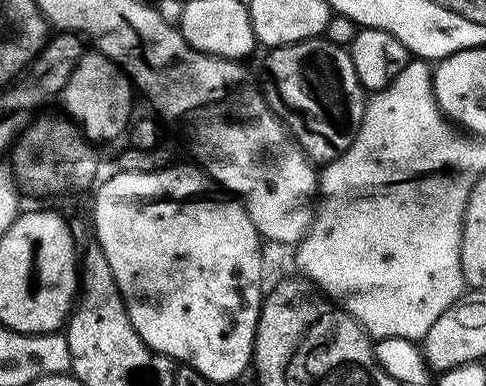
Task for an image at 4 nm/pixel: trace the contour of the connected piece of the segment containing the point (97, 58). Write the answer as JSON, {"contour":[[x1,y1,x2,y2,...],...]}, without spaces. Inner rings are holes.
{"contour":[[97,51,83,52,80,63,76,63,76,71,62,88,60,102,71,121,82,130,86,140,91,143,110,141,127,132,131,124,130,93,132,85,125,73,109,61,104,54]]}

